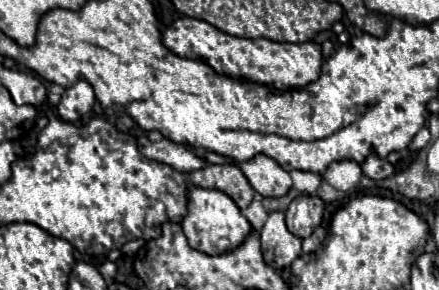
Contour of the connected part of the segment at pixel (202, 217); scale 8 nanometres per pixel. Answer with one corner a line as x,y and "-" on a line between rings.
189,185
187,215
183,217
181,227
183,227
183,233
189,241
189,245
207,255
219,253
219,249
217,249
219,239
223,239
223,237
229,239
229,243
231,243
229,247
235,249
245,239
245,235
251,231
251,223
241,215
239,207
235,207
235,203
229,195
223,195
221,191
215,191
215,189
201,189
197,185

